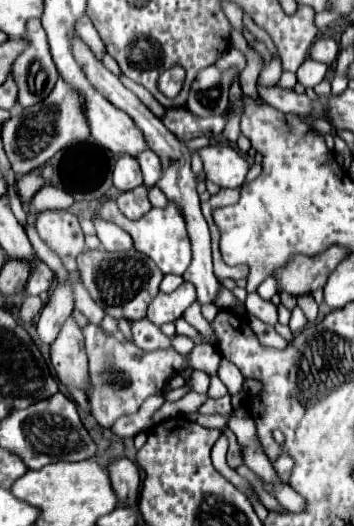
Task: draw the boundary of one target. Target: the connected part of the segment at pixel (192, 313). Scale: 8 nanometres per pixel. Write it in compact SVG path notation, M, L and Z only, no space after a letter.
M197 300L183 312L183 318L185 318L193 328L197 328L209 342L213 342L213 330L211 330L211 324L201 316L201 308L199 308L199 302L197 302Z

